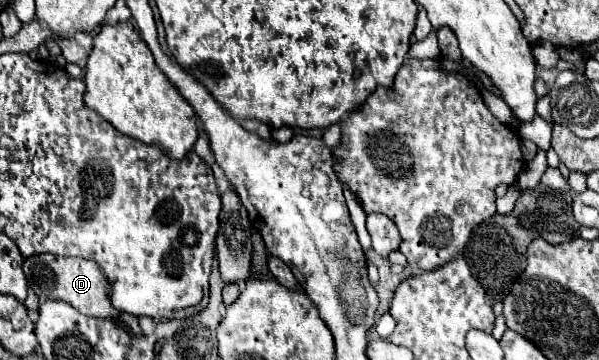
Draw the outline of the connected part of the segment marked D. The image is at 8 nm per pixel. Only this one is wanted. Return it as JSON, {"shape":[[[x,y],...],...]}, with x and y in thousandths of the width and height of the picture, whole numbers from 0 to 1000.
{"shape":[[[58,706],[42,717],[38,756],[45,761],[48,800],[65,828],[105,833],[142,878],[179,883],[195,872],[195,861],[182,839],[182,794],[179,794],[182,783],[159,728],[149,728],[139,717],[95,717],[88,706]]]}

